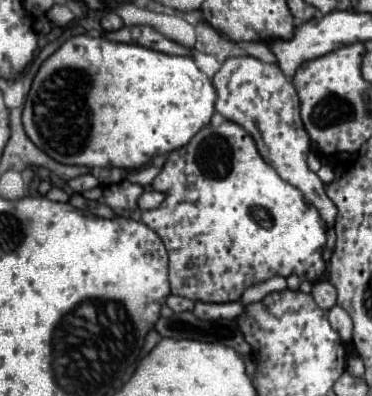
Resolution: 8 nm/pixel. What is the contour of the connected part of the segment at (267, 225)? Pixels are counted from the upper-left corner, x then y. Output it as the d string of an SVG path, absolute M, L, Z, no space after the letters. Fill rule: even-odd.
M225 121L221 123L219 127L203 127L193 139L189 145L173 151L167 155L167 161L163 165L163 169L159 171L159 175L153 179L153 185L151 185L155 191L163 193L165 199L163 203L157 207L157 209L151 209L151 211L141 211L141 209L123 209L121 207L121 187L117 185L109 185L103 193L103 201L121 217L131 217L131 219L137 219L141 223L145 223L147 227L151 227L159 237L161 241L165 243L167 247L167 253L169 253L169 281L171 281L171 293L173 295L181 295L181 297L187 297L191 301L205 301L205 303L229 303L229 301L239 301L243 291L251 285L257 285L261 281L267 281L275 275L281 275L281 277L289 277L289 275L297 275L301 281L315 281L315 277L319 277L323 271L325 271L325 261L323 261L323 249L325 249L325 241L327 241L327 225L325 221L321 219L321 215L317 213L317 209L305 201L305 197L301 195L299 189L295 189L291 183L283 181L277 171L263 161L263 157L259 155L257 147L255 147L255 141L253 137L237 123L233 121Z

